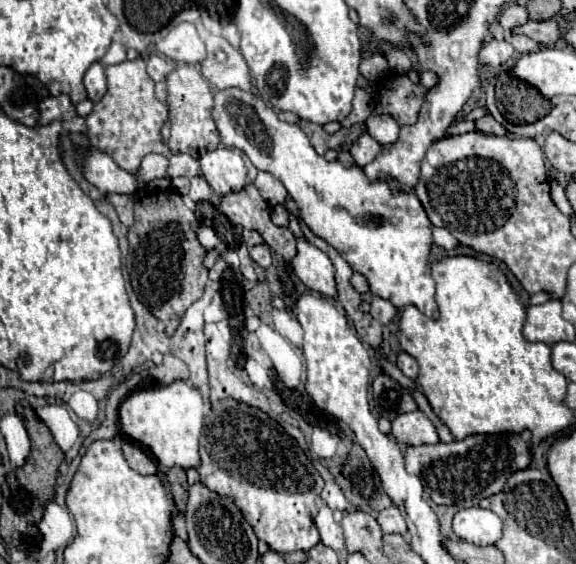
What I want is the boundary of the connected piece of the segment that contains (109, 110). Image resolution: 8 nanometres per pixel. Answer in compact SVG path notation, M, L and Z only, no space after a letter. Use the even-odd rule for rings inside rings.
M133 59L105 67L105 77L107 93L87 115L89 143L107 153L121 169L129 173L137 173L141 167L141 159L149 153L171 155L161 137L161 127L167 121L167 107L153 95L155 83L151 81L151 77L147 77L145 61Z

